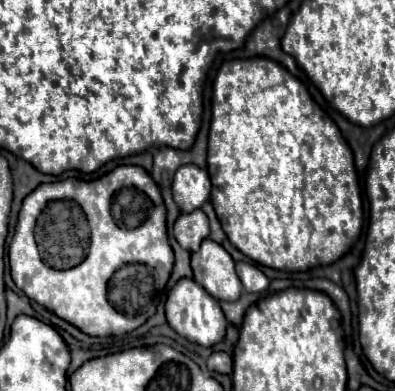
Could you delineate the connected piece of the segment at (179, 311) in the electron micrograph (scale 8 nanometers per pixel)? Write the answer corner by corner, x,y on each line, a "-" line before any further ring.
182,277
176,281
176,285
170,289
168,299
166,299
166,319
168,325
182,337
186,337
188,341
194,341
198,345
210,347
218,341
222,341
224,333
226,333
226,317
218,305
218,301
206,293
206,289
202,285
196,285
194,279

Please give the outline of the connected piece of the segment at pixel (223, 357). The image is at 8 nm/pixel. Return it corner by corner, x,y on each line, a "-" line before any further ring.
214,351
208,357
206,367
208,367
208,371
218,371
218,373
230,375
232,373
232,357
228,353
224,353
224,351

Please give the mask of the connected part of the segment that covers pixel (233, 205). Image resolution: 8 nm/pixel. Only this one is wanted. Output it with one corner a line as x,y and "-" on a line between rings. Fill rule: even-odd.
268,59
226,61
214,81
212,125
208,141
212,205
230,243
260,265
284,271
306,271
340,259
362,229
362,197
352,149
336,123
314,103
301,81

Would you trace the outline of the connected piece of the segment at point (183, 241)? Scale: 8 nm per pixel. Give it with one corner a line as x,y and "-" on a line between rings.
196,209
192,213
180,213
174,223
174,237
186,251
196,251
200,247
200,241
204,241
208,233
208,217
202,209

